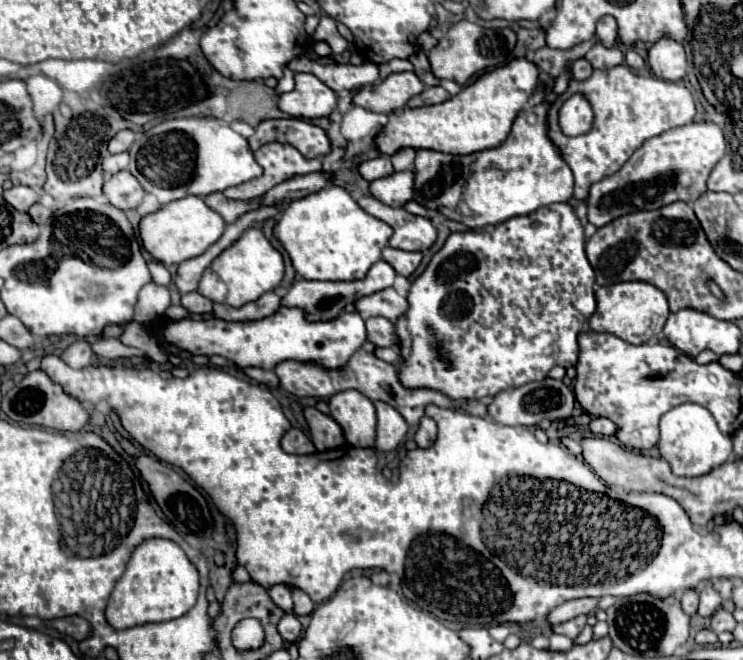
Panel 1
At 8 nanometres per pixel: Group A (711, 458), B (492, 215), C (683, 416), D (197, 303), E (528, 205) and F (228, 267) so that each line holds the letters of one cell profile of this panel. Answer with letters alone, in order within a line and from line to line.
A C
B E
D
F

